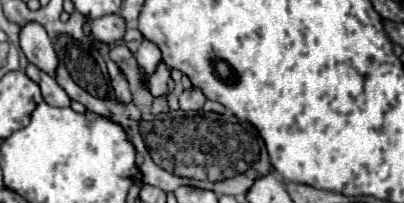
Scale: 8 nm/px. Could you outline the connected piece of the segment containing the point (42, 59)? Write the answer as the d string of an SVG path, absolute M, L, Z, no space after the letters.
M29 21L21 27L19 31L19 45L25 53L25 57L37 65L41 71L55 75L55 67L57 67L57 55L53 51L53 43L45 31L43 25Z

